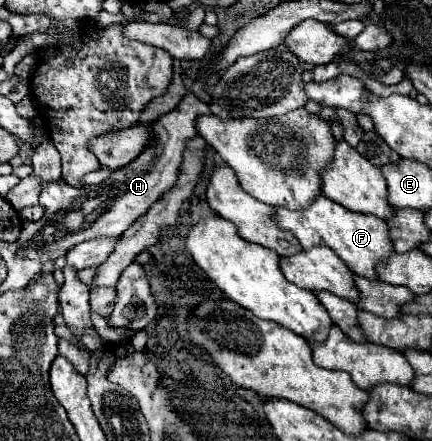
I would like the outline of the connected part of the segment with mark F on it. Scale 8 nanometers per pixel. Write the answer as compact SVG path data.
M315 196L315 200L309 204L309 208L303 208L303 210L289 210L289 208L279 206L273 212L273 222L281 230L291 232L303 248L311 248L313 244L329 246L347 264L347 268L351 272L357 272L359 276L365 276L369 280L377 278L375 264L383 256L387 258L393 252L393 246L389 244L391 240L387 234L385 220L381 220L373 214L351 212L325 196Z

